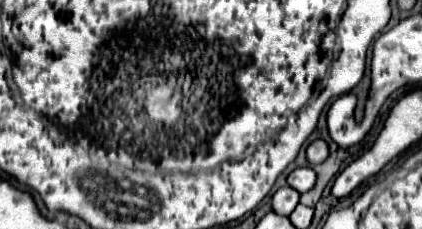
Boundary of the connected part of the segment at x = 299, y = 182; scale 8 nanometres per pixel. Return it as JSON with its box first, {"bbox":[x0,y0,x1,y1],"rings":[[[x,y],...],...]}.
{"bbox":[287,166,317,194],"rings":[[[305,166],[305,168],[295,168],[295,170],[289,174],[287,184],[293,186],[295,190],[299,190],[299,192],[303,194],[303,192],[309,192],[309,190],[313,188],[315,178],[317,178],[317,174],[313,172],[313,168],[309,168],[309,166]]]}

